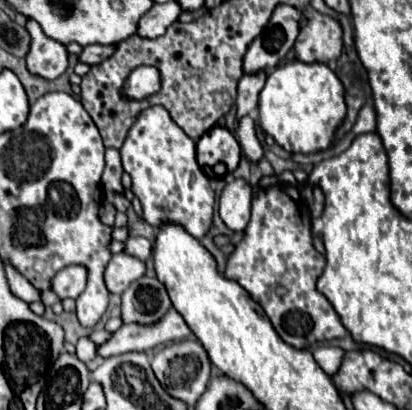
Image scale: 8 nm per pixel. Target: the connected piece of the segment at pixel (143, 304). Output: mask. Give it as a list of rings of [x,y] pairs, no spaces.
[[[141,276],[135,280],[121,296],[121,310],[123,322],[139,322],[139,324],[153,324],[157,322],[169,308],[171,300],[165,286],[153,276]]]

